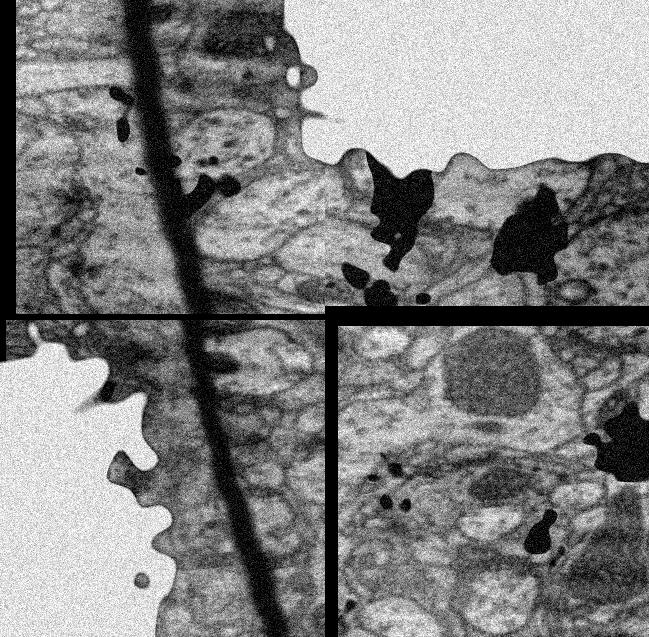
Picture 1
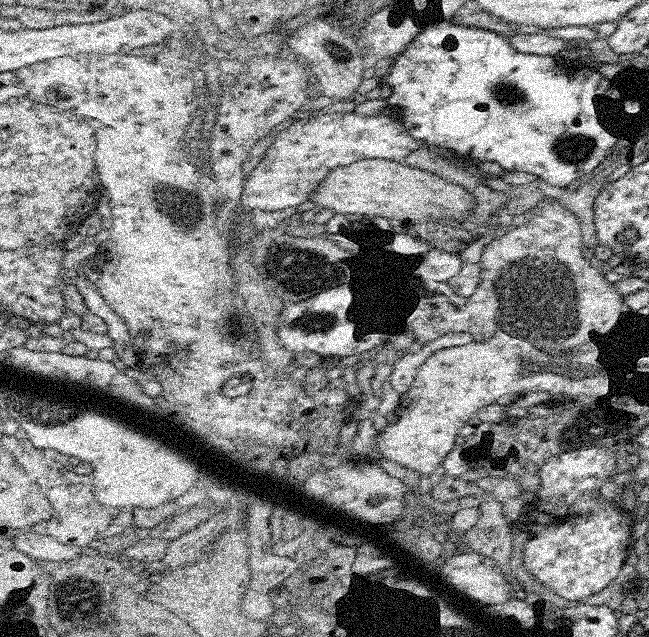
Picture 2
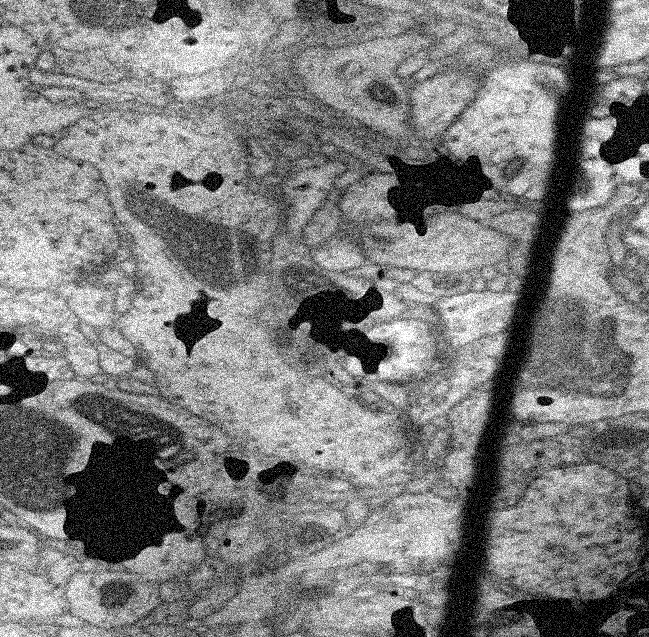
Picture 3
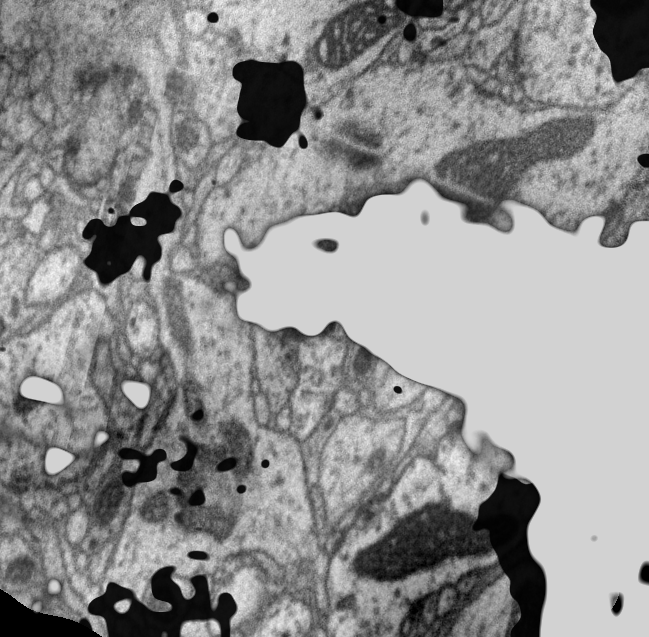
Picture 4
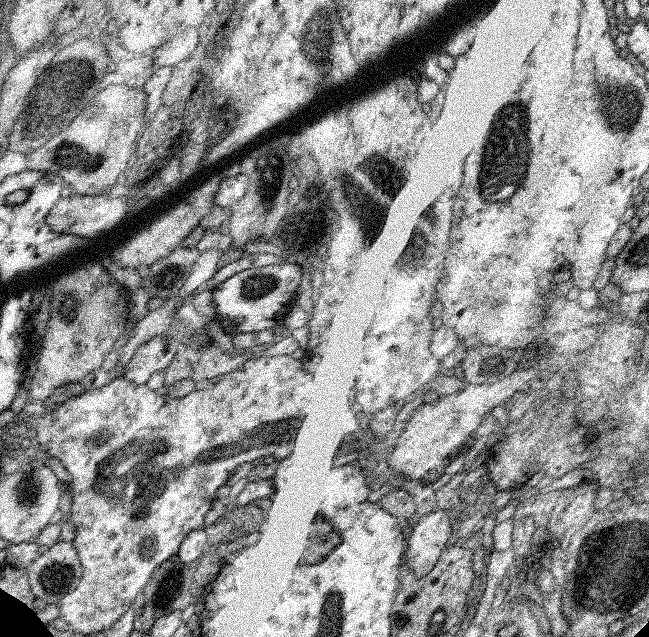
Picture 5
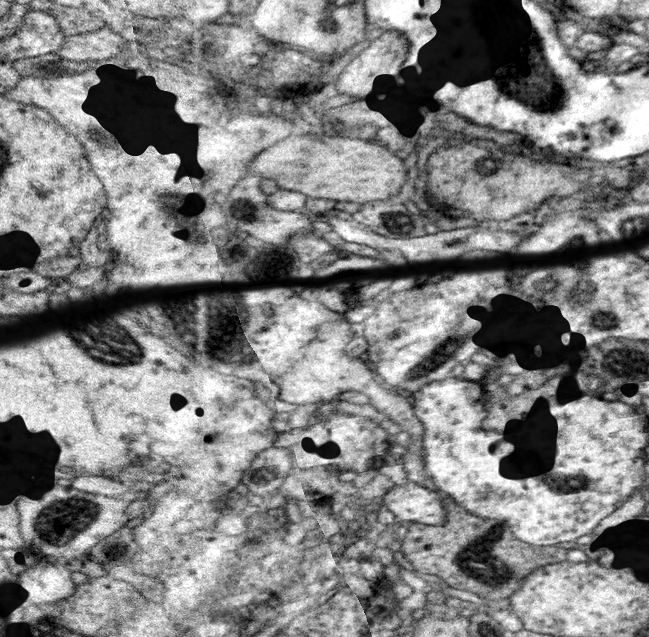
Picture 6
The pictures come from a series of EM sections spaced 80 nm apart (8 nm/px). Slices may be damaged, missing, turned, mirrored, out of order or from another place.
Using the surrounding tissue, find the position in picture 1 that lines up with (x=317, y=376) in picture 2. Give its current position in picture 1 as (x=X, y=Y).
(x=228, y=407)

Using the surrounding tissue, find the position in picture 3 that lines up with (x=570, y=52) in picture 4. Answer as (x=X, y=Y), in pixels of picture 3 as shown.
(x=59, y=225)

